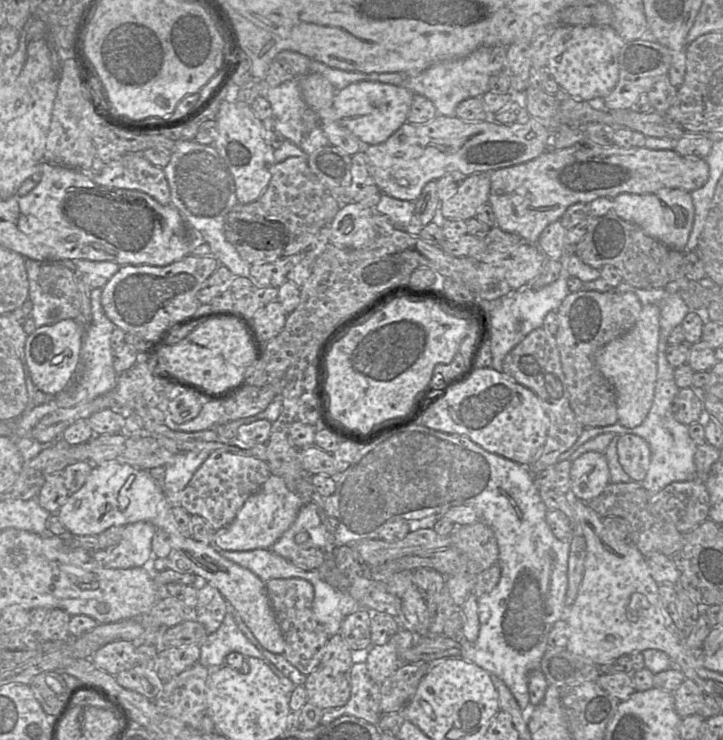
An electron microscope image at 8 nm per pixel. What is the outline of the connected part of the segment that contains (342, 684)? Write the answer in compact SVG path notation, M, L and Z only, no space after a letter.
M321 667L306 676L304 687L308 701L321 710L342 707L350 697L348 675Z

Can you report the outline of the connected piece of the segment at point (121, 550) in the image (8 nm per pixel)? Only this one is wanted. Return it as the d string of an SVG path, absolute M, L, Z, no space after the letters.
M147 521L123 526L121 541L112 549L105 549L104 568L128 569L142 567L150 557L152 537L156 527Z

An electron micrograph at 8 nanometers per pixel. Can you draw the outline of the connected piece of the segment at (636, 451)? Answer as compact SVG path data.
M626 433L619 437L617 452L620 464L631 480L642 482L651 461L648 442L639 435Z

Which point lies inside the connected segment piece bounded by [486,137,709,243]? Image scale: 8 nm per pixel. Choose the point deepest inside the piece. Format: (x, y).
(525, 198)

